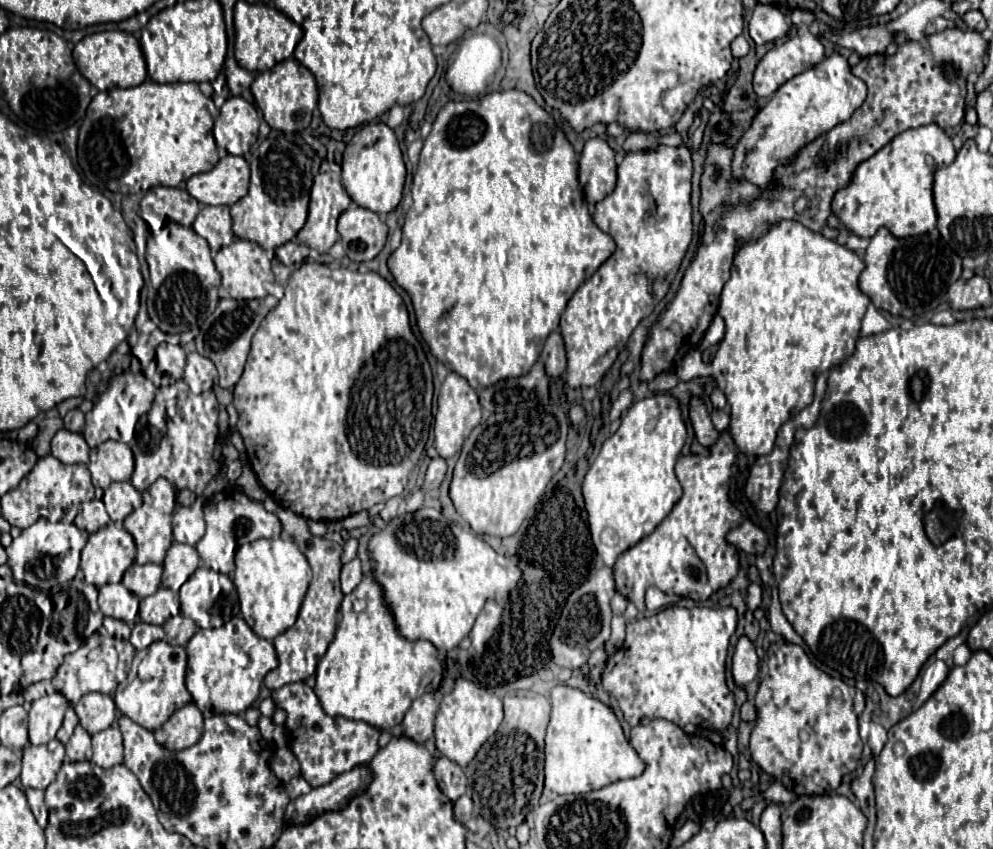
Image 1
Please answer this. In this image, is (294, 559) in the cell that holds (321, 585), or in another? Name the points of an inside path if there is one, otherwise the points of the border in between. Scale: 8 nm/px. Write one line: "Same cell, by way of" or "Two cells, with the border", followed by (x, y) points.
Two cells, with the border (288, 629), (296, 623), (313, 574), (306, 556), (302, 554), (302, 551), (290, 537), (283, 535)

